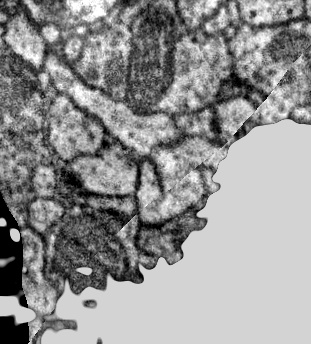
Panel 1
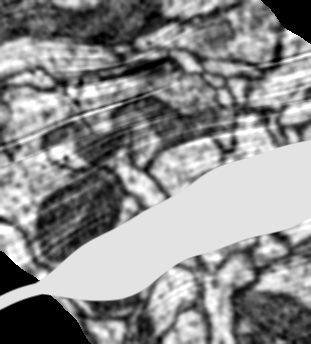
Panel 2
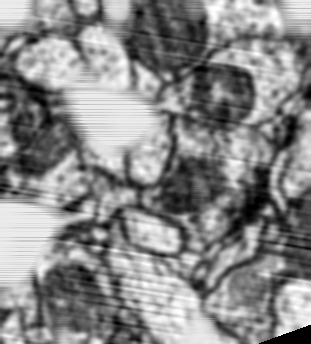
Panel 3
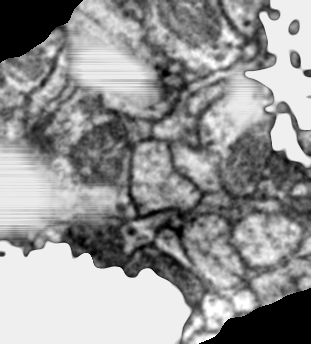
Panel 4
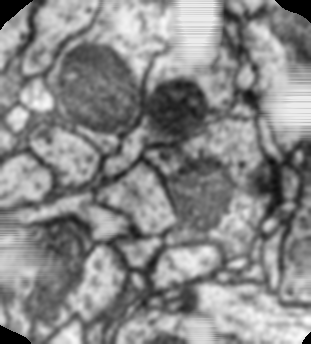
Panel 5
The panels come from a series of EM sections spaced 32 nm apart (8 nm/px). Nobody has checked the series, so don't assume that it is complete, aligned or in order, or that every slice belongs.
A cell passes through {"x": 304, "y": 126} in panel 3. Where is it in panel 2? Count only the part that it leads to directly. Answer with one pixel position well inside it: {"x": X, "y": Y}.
{"x": 60, "y": 60}

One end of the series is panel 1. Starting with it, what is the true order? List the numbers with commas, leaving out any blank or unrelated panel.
1, 2, 5, 4, 3

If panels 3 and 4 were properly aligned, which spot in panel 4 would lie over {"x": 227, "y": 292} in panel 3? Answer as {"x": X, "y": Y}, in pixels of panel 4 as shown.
{"x": 41, "y": 55}

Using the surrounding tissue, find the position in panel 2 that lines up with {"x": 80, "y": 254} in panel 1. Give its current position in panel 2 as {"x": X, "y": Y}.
{"x": 66, "y": 231}

